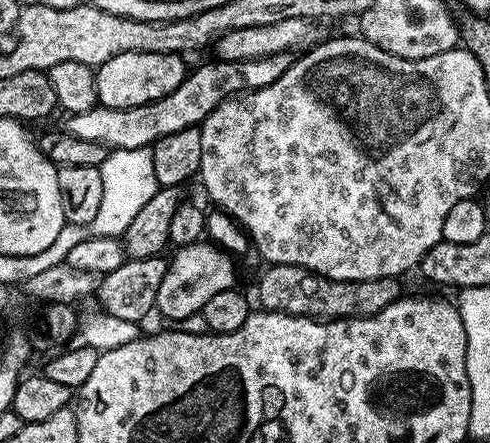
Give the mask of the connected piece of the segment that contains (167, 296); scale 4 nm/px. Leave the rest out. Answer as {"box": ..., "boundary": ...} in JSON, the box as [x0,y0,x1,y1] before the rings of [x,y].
{"box":[154,243,235,320],"boundary":[[[215,243],[188,244],[179,247],[174,253],[176,253],[174,257],[169,257],[164,282],[160,282],[160,290],[156,294],[154,306],[157,315],[167,316],[170,320],[186,320],[189,316],[197,317],[202,311],[204,302],[208,302],[208,298],[220,294],[220,290],[235,287],[235,257],[229,251],[223,251]]]}

